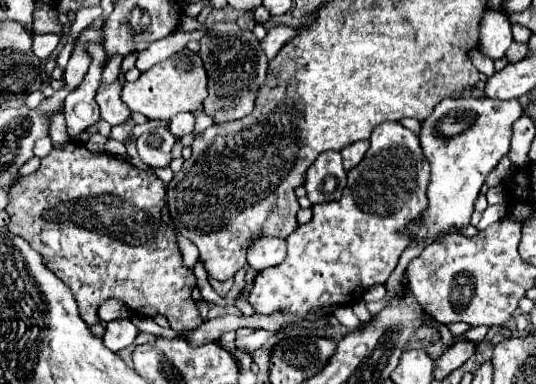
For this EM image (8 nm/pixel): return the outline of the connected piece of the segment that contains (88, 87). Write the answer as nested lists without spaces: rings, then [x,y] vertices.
[[[91,44],[89,54],[93,58],[93,64],[89,72],[85,74],[83,82],[77,86],[77,90],[67,96],[65,108],[63,108],[63,116],[67,120],[67,132],[73,138],[77,138],[85,128],[101,120],[97,102],[95,102],[95,94],[101,82],[101,70],[103,70],[101,64],[105,62],[105,50],[97,44]]]

